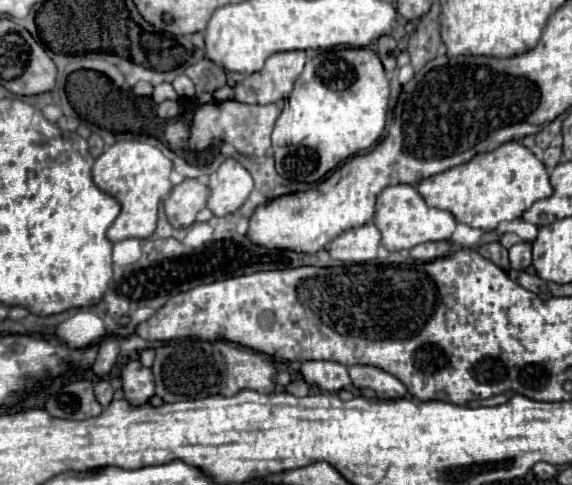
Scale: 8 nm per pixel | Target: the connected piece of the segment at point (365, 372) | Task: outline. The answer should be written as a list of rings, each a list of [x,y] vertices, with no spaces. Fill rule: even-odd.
[[[350,366],[350,378],[354,388],[372,388],[378,398],[404,398],[406,386],[392,374],[376,366]]]

